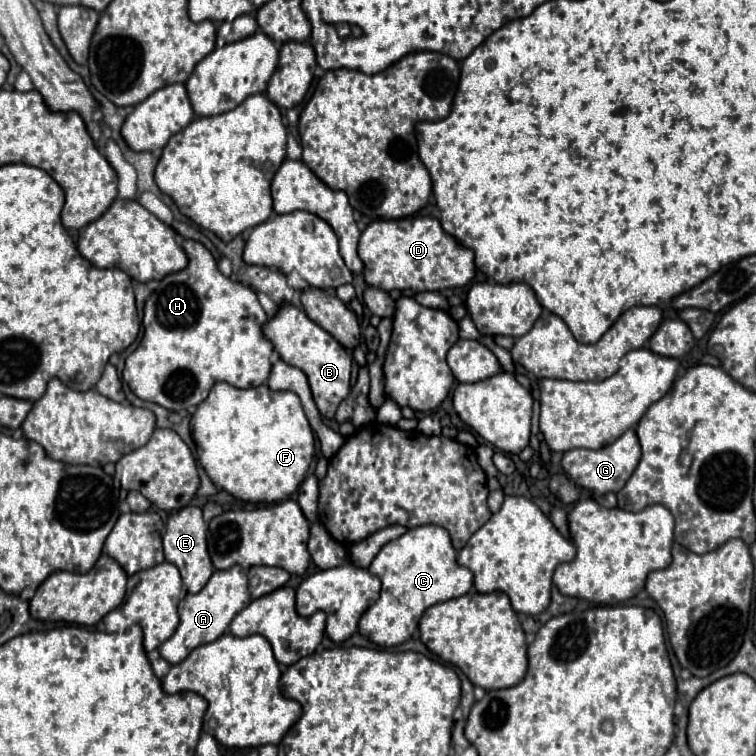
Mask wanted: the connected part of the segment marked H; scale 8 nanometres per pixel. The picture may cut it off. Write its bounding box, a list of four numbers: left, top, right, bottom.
[123,239,273,411]

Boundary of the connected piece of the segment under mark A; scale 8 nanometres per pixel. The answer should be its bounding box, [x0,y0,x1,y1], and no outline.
[159,565,251,665]

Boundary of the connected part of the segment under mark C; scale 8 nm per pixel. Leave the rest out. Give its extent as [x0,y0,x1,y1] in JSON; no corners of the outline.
[359,525,473,647]

